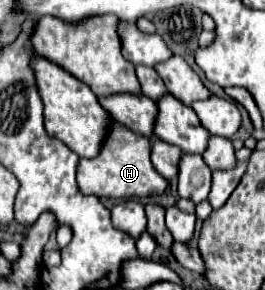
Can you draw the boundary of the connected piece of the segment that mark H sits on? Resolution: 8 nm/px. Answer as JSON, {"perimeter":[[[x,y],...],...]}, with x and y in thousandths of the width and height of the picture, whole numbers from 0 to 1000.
{"perimeter":[[[419,410],[411,452],[396,466],[381,528],[358,548],[298,548],[291,569],[291,638],[298,659],[321,672],[366,679],[555,679],[555,672],[608,672],[630,652],[630,624],[577,583],[570,548],[570,479],[472,445],[472,431],[442,431]]]}

